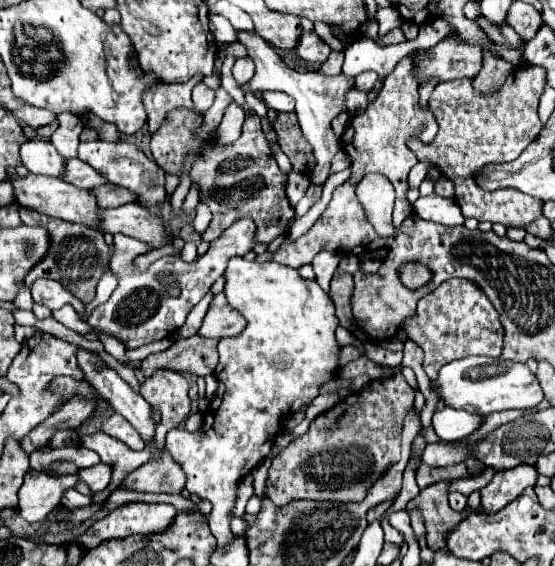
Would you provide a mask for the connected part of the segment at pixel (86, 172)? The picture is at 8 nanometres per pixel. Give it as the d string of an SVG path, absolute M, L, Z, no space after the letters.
M66 159L64 163L64 181L80 187L80 189L92 189L96 185L106 183L104 175L98 175L88 163L80 159Z

